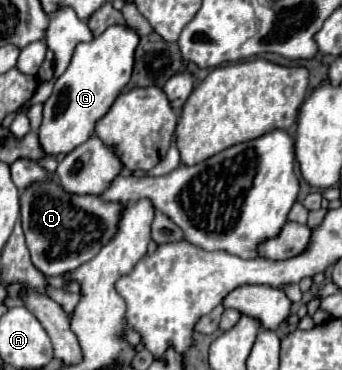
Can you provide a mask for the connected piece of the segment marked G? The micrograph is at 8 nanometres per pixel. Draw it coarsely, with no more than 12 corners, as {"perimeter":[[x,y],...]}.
{"perimeter":[[112,25],[76,47],[38,137],[66,155],[130,81],[138,35]]}

